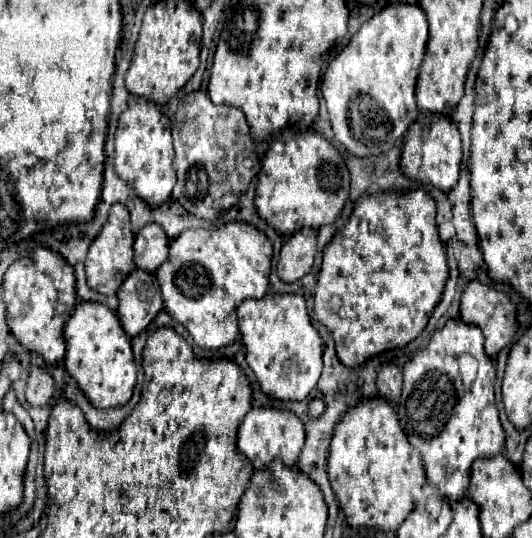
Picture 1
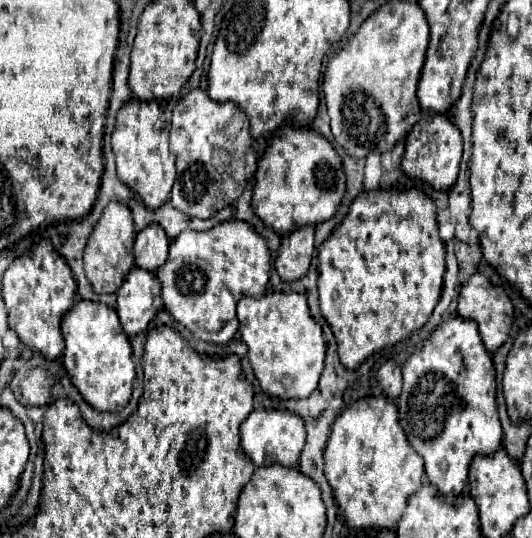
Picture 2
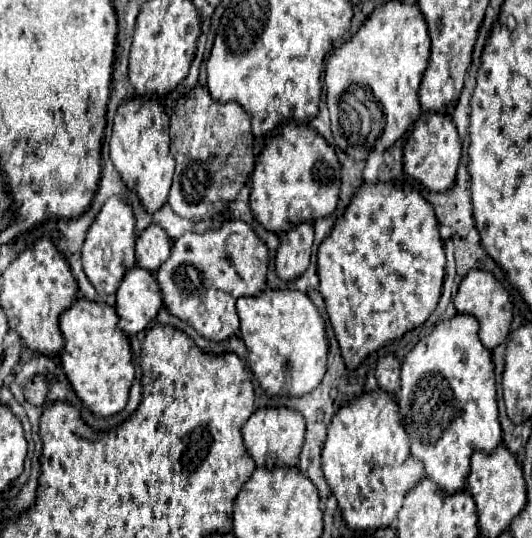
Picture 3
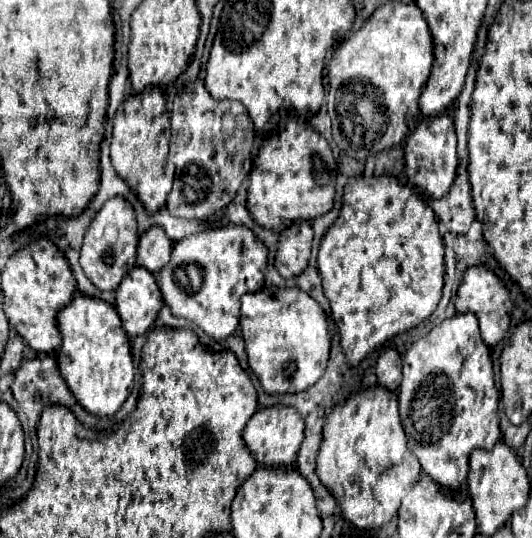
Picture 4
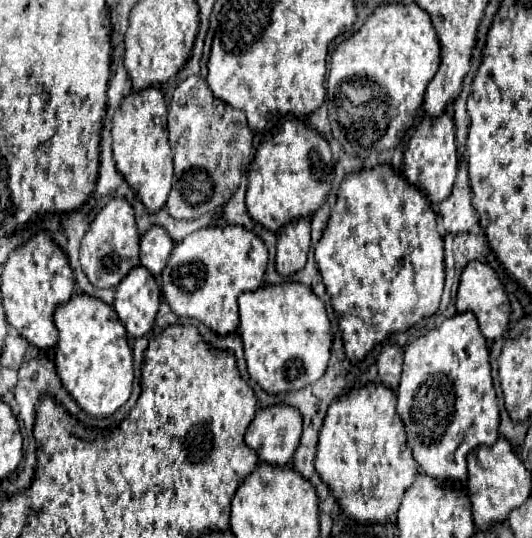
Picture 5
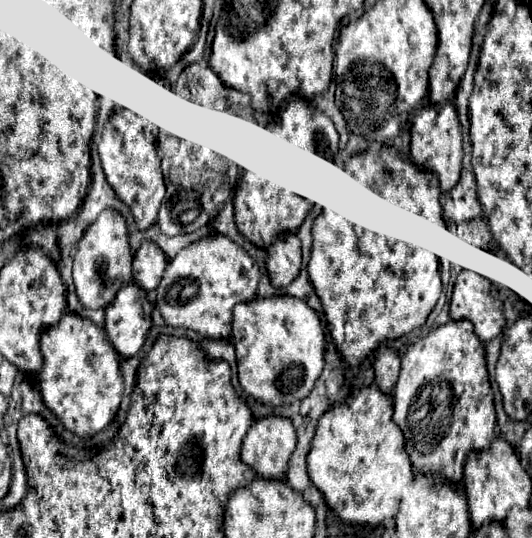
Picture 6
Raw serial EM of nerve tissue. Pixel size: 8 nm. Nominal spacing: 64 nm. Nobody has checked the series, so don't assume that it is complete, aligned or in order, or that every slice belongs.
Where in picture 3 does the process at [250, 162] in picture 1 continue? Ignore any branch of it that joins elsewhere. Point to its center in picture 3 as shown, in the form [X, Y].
[213, 147]

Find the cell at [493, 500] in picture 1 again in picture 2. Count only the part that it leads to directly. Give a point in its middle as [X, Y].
[496, 484]

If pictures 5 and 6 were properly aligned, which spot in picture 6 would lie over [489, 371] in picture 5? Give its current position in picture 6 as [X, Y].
[487, 375]

